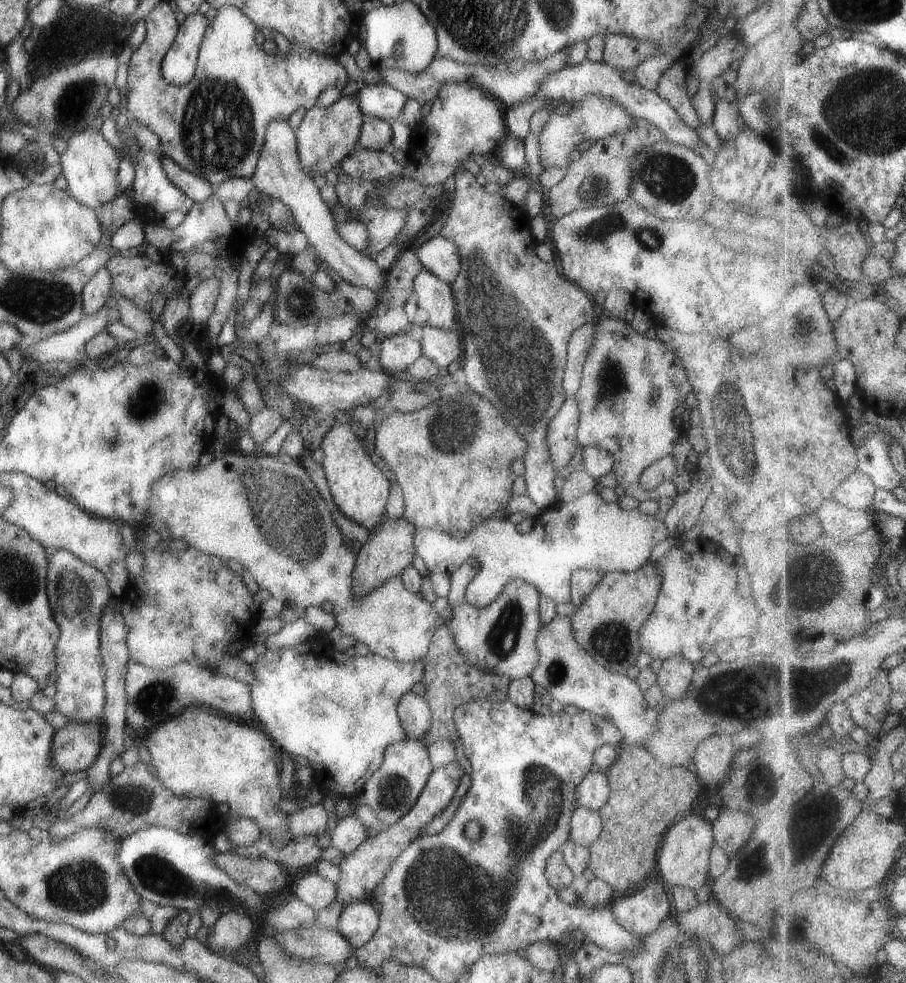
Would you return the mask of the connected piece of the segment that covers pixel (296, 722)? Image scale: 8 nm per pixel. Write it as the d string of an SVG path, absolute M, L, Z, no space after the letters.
M311 638L275 650L266 648L250 668L255 674L250 707L257 723L281 753L312 768L313 780L321 788L330 790L335 797L348 799L359 794L362 784L377 770L384 748L406 737L396 715L396 704L403 692L420 681L422 673L420 660L396 661L369 652L350 656Z

